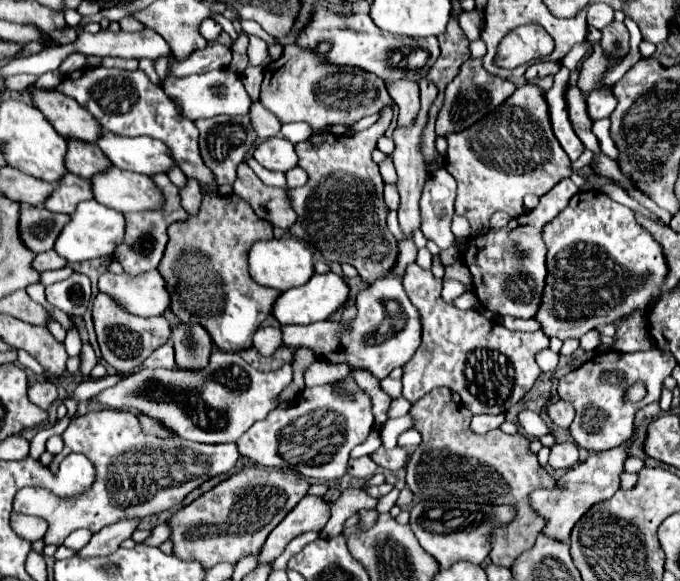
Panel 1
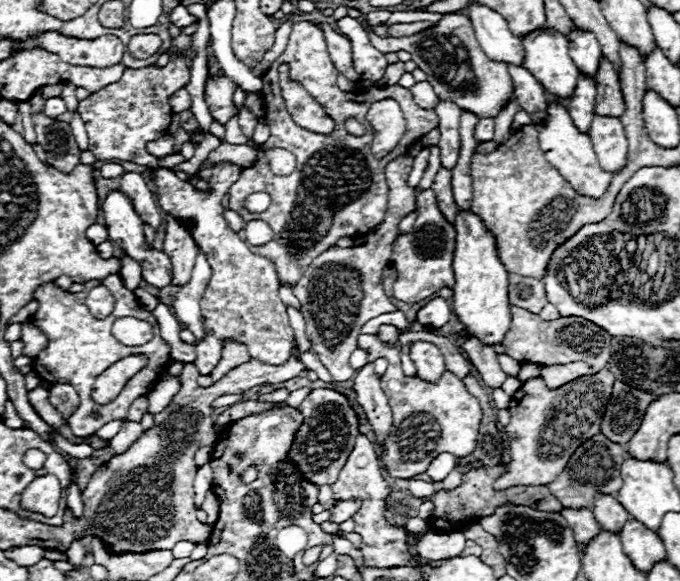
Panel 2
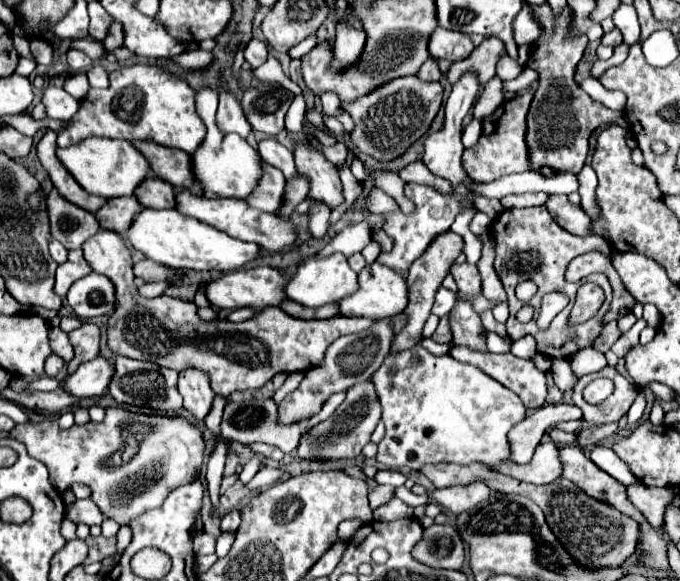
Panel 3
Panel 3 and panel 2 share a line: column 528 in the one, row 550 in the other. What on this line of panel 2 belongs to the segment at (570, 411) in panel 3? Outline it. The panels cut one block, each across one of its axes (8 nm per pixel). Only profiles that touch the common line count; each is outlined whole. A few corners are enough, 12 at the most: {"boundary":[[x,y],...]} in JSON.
{"boundary":[[426,532],[414,552],[440,560],[464,550],[462,532]]}

